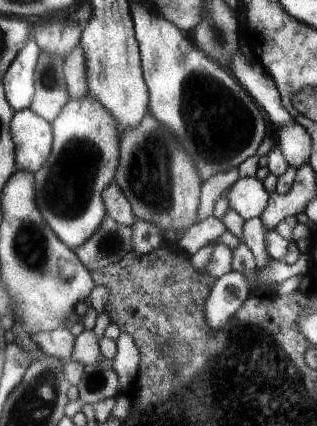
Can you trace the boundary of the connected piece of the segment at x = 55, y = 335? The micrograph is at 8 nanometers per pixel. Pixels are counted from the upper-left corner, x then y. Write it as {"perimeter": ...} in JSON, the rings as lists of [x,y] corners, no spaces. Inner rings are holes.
{"perimeter":[[[64,325],[53,331],[37,331],[30,337],[45,355],[63,362],[71,360],[76,337]]]}

